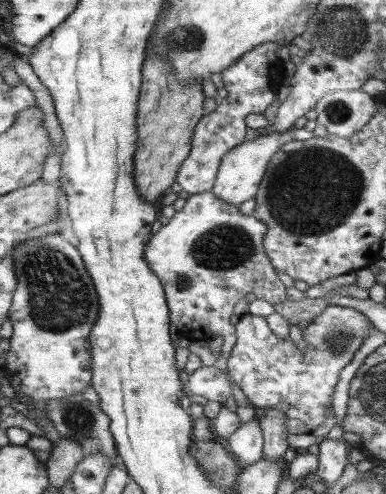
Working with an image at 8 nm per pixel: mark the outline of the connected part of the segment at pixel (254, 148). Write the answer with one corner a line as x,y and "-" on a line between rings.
293,128
285,131
285,133
269,130
263,132
258,137
254,135
253,138
253,135
251,135
249,139
241,142
241,145
234,147
225,154
220,165
219,174
217,175
215,188
213,188
212,192
221,201
225,201
229,205
235,205
235,207
239,207
250,199
256,199
261,184
263,184
263,179
267,176
268,167
272,163
272,159
280,153
284,145
288,145
294,139
295,133
293,133

